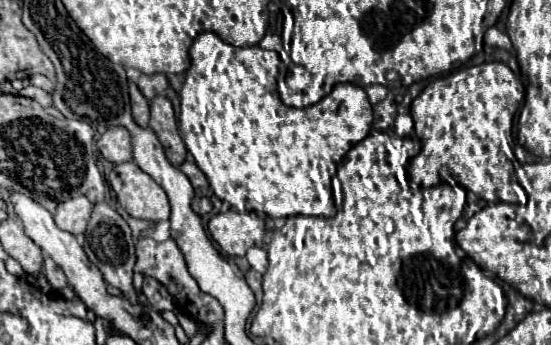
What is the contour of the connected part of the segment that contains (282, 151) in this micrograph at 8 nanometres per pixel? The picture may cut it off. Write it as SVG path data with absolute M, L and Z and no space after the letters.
M201 32L189 48L189 56L191 68L179 92L179 133L195 164L207 176L215 196L229 202L237 212L263 212L271 218L297 214L335 216L331 179L345 152L361 142L373 124L373 110L365 90L357 84L337 84L331 94L307 106L307 110L289 108L277 94L276 79L281 64L277 52L263 50L261 46L235 48L213 32Z

